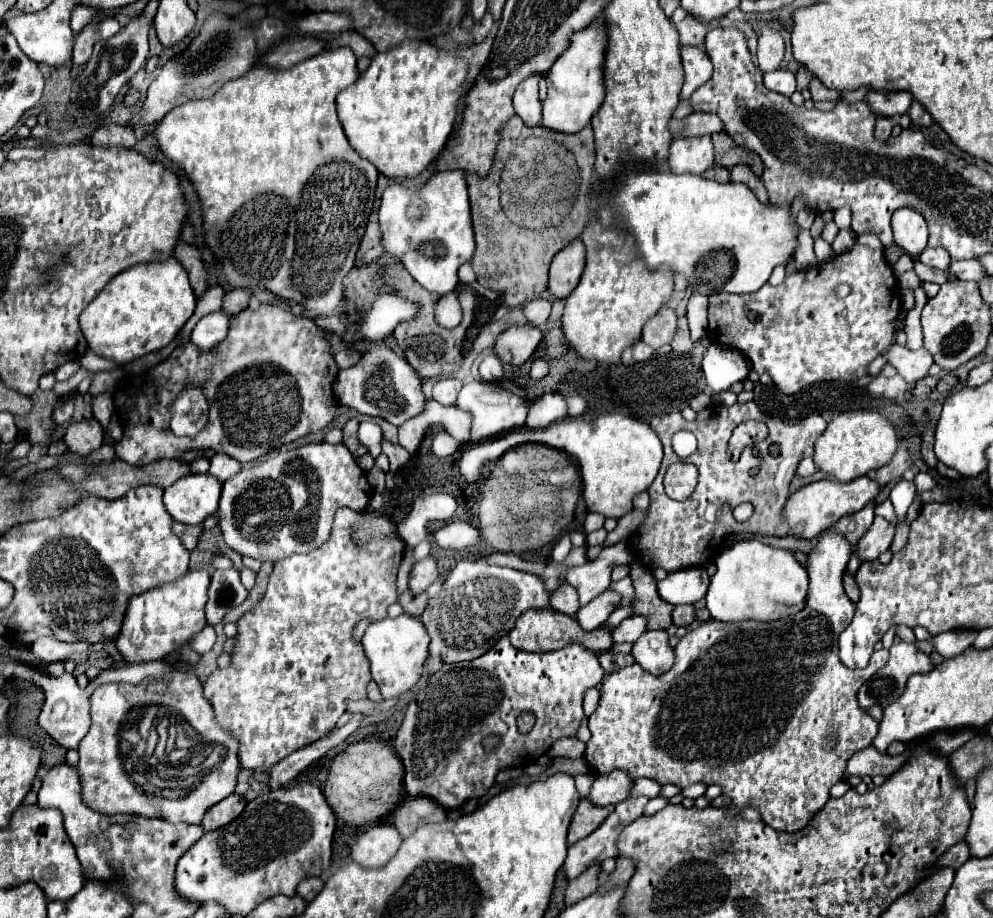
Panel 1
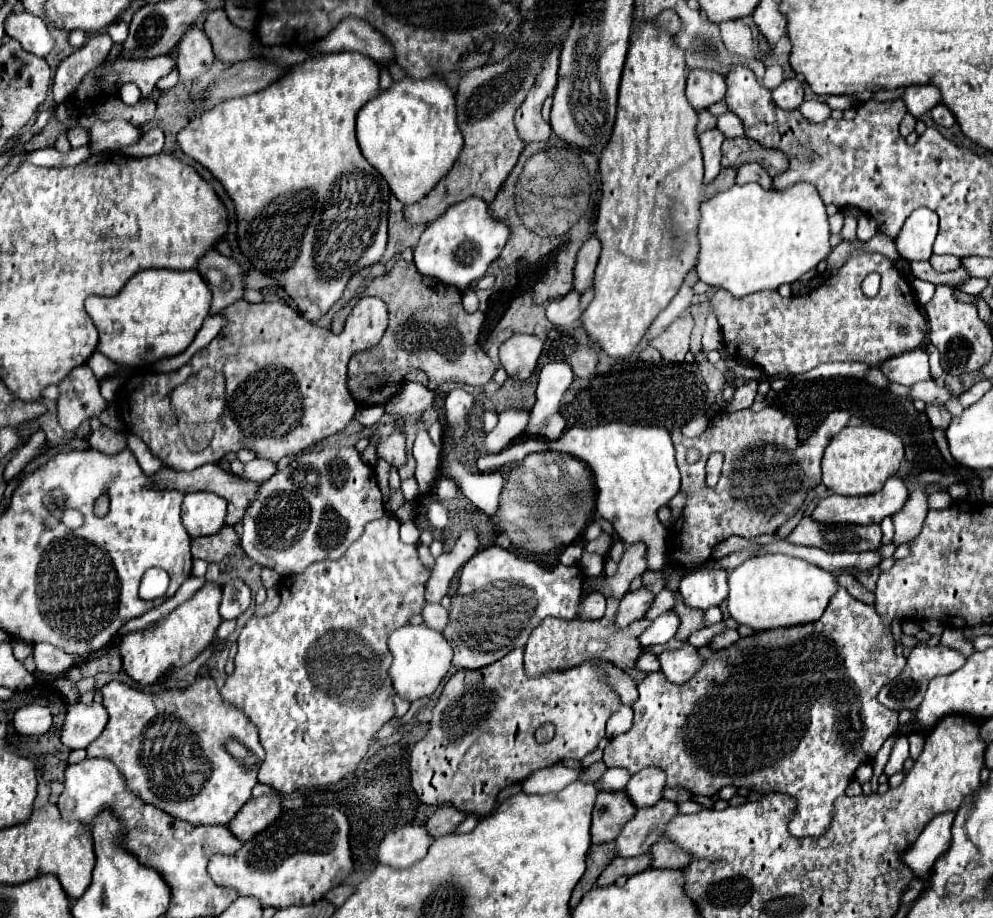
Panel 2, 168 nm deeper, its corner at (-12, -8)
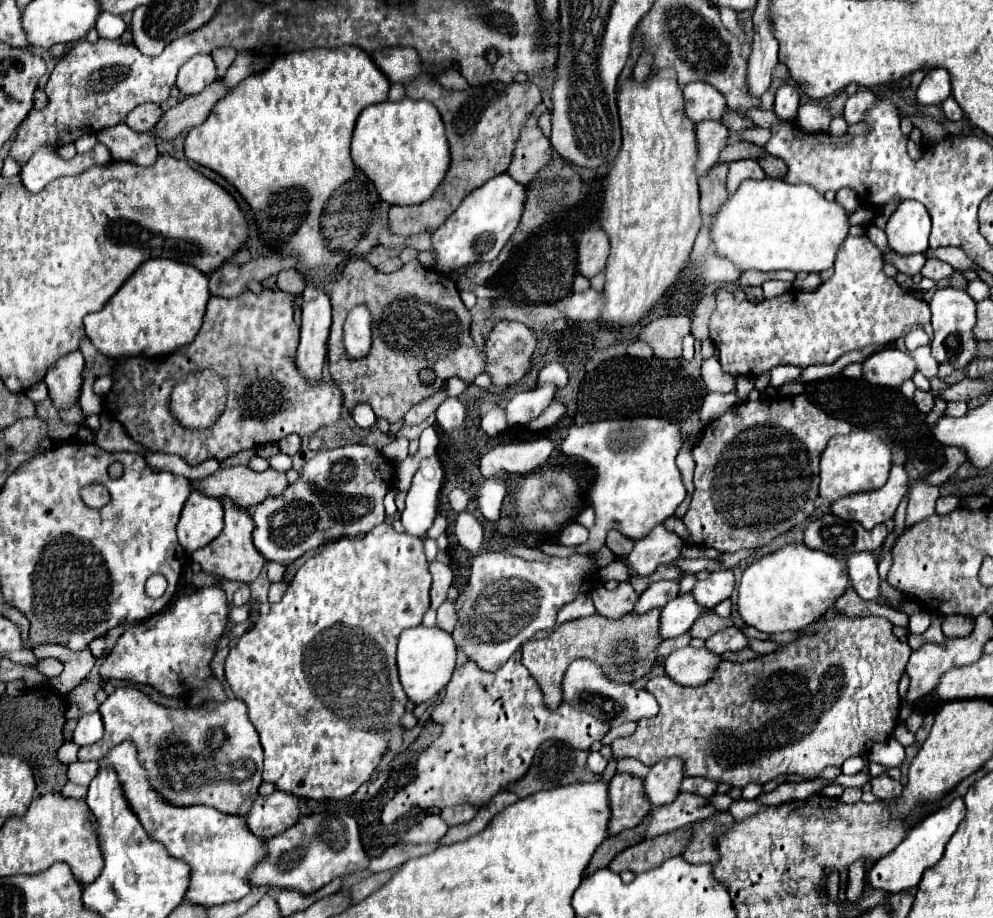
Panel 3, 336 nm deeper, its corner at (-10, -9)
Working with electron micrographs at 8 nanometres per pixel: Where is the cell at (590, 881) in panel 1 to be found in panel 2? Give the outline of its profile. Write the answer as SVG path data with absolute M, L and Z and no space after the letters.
M643 854L643 856L635 856L635 858L621 858L617 856L605 870L603 874L599 876L597 880L597 886L609 886L613 884L619 876L633 876L633 874L639 874L643 870L647 870L651 864L651 854Z

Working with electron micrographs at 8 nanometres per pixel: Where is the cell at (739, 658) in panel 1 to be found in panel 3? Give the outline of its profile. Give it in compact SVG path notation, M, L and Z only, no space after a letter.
M833 613L831 617L821 617L815 623L815 631L803 631L801 637L797 637L791 643L781 645L775 653L769 655L761 655L757 659L751 661L743 661L743 663L733 663L733 661L721 661L713 679L709 679L707 683L699 685L699 687L683 687L677 685L675 681L671 681L667 675L657 675L651 677L645 685L645 689L657 699L659 703L659 715L651 717L651 719L639 719L637 721L637 731L629 737L621 737L615 739L611 743L611 751L613 751L613 759L625 759L625 757L633 757L637 761L641 761L643 765L655 765L661 759L667 757L679 757L685 765L685 777L703 777L703 779L711 779L715 783L727 783L729 787L745 787L749 783L769 783L781 775L803 775L805 779L813 781L821 775L821 771L829 765L833 767L841 767L845 759L849 757L859 757L859 755L867 755L867 751L873 747L875 741L887 741L889 735L893 733L893 729L897 727L897 715L901 709L901 697L899 697L899 681L901 675L905 673L905 665L909 661L909 645L901 643L895 635L893 635L893 625L889 619L885 617L847 617L843 613Z

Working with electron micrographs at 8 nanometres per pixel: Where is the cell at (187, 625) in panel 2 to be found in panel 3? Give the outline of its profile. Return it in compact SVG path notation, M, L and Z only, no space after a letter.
M203 587L179 597L165 611L131 625L115 643L101 667L103 679L127 679L151 685L167 697L181 697L211 675L209 661L215 655L219 637L227 629L229 603L221 587Z

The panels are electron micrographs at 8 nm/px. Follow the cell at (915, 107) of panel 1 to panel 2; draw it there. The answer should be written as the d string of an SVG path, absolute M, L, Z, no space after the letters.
M937 104L931 110L931 116L933 116L935 124L939 124L939 126L953 126L955 124L955 116L953 116L953 112L945 104Z

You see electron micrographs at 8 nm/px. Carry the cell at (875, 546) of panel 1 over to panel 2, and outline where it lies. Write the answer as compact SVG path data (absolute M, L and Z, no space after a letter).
M913 490L907 504L893 516L893 524L895 524L893 542L897 546L911 542L921 532L921 526L929 512L927 496L929 494L925 490Z

